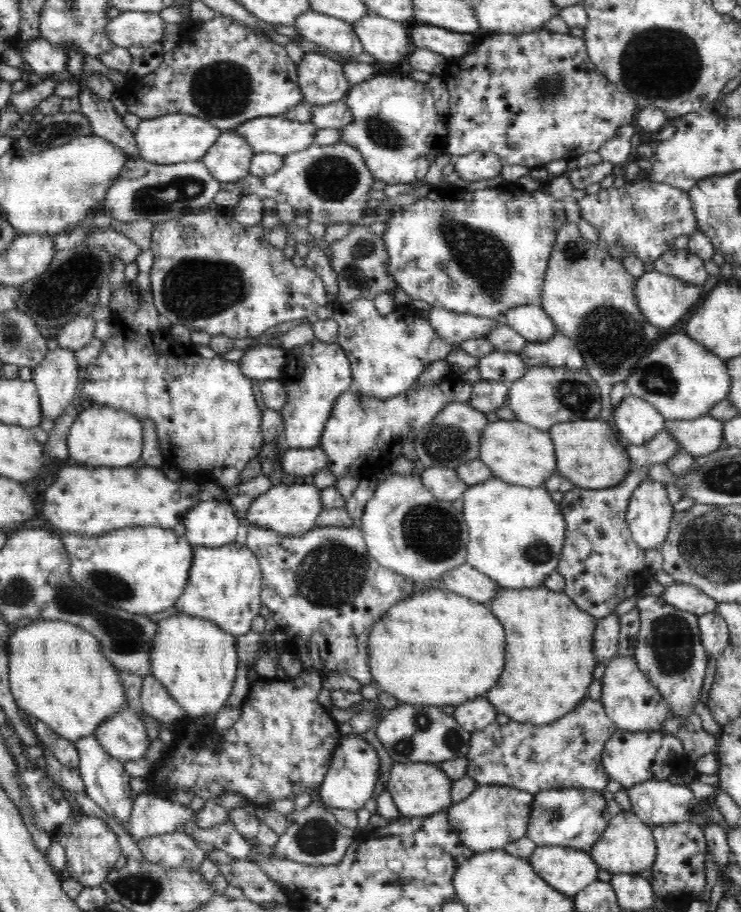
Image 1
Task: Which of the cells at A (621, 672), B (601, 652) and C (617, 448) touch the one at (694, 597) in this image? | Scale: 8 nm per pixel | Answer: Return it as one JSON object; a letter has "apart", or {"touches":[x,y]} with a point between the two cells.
{"A":"apart","B":"apart","C":"apart"}

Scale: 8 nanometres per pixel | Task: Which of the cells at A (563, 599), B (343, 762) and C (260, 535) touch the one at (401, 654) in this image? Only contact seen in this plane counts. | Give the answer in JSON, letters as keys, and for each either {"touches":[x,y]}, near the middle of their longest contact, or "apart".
{"A":{"touches":[504,645]},"B":"apart","C":{"touches":[369,633]}}

